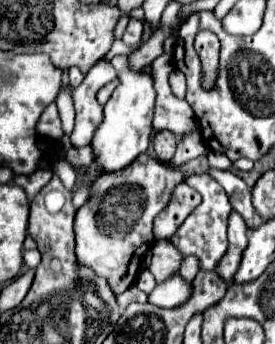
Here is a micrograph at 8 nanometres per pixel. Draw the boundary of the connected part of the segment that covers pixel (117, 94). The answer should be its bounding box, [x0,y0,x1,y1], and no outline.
[92,56,156,172]

